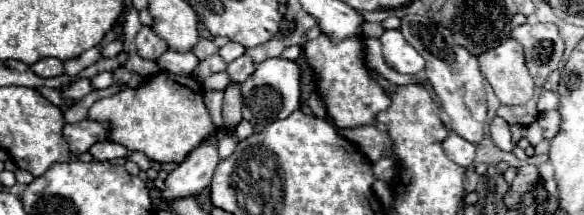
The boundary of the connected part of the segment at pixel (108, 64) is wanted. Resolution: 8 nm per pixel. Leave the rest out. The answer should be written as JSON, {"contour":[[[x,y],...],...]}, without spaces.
{"contour":[[[123,51],[123,53],[119,53],[117,57],[113,57],[113,59],[99,59],[95,65],[91,65],[89,69],[85,69],[85,71],[81,71],[77,77],[81,79],[81,77],[87,77],[87,79],[91,79],[93,75],[97,75],[97,73],[101,73],[101,71],[115,71],[117,67],[121,67],[121,65],[125,65],[125,61],[127,61],[127,53]]]}

